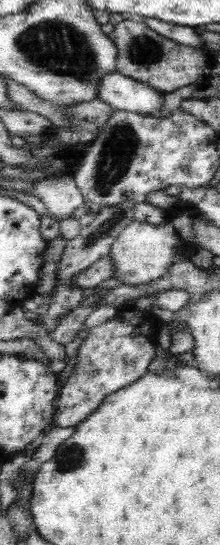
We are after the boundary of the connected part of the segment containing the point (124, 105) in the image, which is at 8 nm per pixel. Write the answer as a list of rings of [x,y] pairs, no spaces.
[[[120,72],[106,73],[98,85],[98,97],[113,110],[153,116],[163,109],[164,95],[146,83]]]

